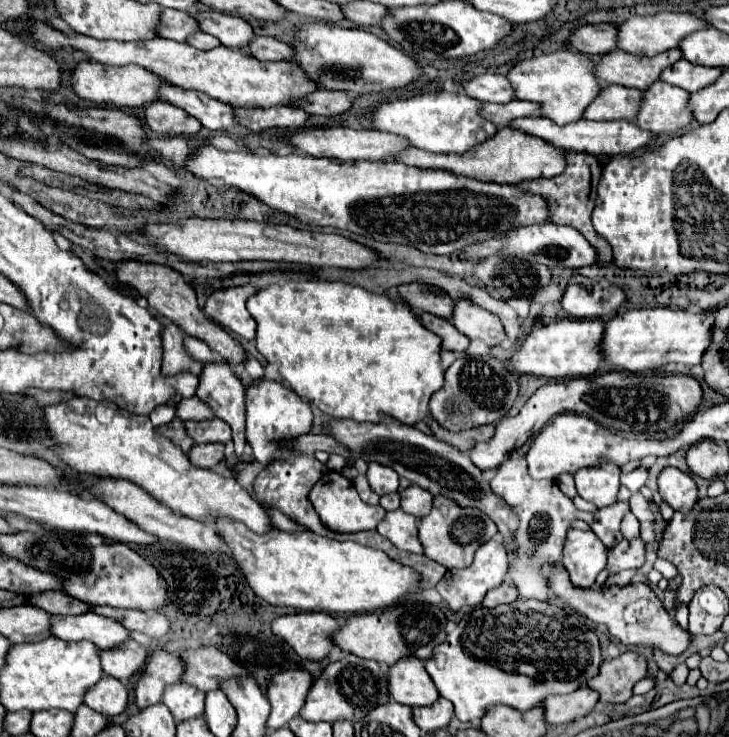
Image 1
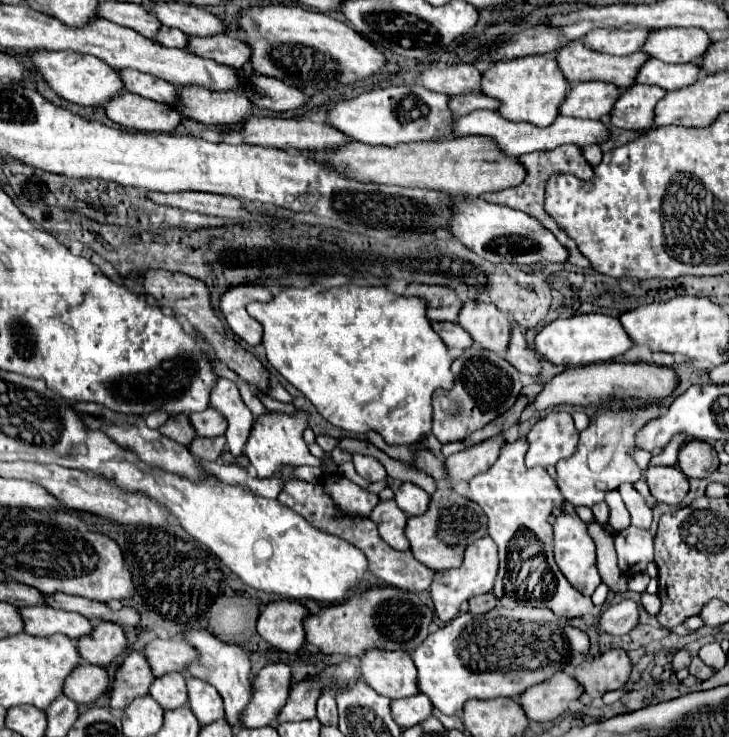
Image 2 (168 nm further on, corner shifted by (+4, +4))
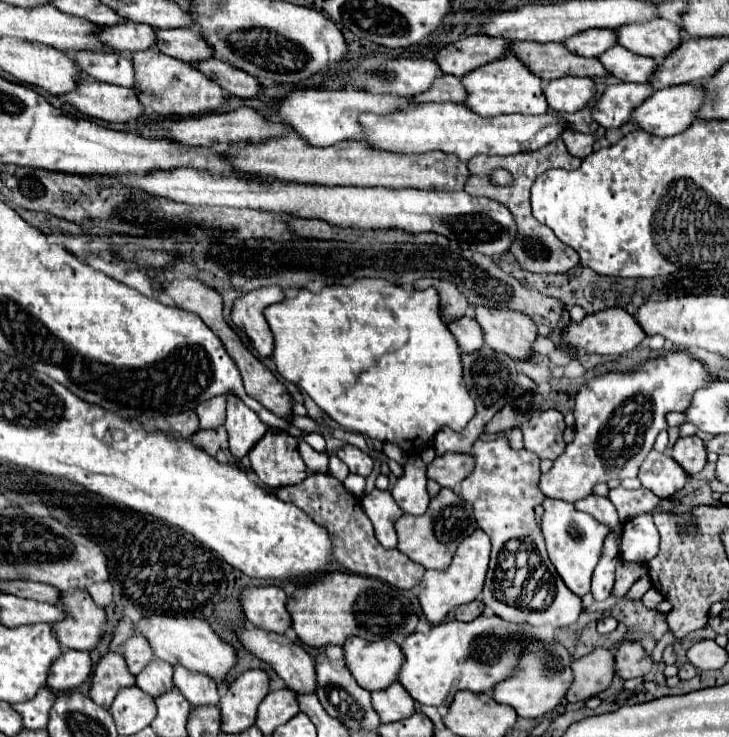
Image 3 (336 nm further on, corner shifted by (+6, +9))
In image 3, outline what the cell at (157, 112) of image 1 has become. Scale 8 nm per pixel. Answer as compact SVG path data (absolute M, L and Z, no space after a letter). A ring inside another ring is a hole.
M89 76L77 78L77 88L63 98L81 114L105 122L131 122L143 114L143 106L131 88L113 86Z

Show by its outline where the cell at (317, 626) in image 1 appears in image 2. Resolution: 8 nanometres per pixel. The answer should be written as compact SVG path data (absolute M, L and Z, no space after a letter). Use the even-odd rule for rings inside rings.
M273 601L261 611L257 631L273 647L287 653L297 653L305 645L303 619L309 615L311 613L299 601Z

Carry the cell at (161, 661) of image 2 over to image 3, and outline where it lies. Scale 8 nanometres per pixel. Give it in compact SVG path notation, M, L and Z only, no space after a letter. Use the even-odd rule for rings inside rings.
M139 634L131 636L129 640L125 640L121 644L121 648L123 648L123 656L125 656L125 662L127 662L127 668L135 676L145 668L145 664L149 660L153 660L153 652L151 652L147 640L143 636L139 636Z

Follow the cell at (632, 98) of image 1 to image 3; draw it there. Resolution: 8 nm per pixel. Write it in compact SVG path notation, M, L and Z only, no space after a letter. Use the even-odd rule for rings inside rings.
M559 78L551 80L543 88L547 104L557 112L577 112L589 104L595 96L595 84L591 78Z

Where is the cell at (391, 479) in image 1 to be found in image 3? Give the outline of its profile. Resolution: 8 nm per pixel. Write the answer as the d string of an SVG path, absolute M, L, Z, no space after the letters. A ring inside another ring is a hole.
M345 444L343 448L337 450L337 456L349 466L349 470L353 474L359 474L359 476L369 476L371 470L373 470L373 460L371 456L367 456L365 452L361 452L359 448L351 446L351 444Z

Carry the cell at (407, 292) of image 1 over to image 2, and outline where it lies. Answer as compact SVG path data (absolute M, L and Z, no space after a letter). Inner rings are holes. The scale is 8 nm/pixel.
M409 283L403 295L413 295L427 301L427 317L429 321L457 321L461 301L449 287L437 287L437 285L421 285L421 283Z

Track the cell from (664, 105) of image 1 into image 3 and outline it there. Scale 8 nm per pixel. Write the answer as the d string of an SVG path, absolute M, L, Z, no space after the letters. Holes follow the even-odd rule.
M625 84L609 86L591 110L591 118L603 128L619 128L629 122L631 112L653 94L651 84Z

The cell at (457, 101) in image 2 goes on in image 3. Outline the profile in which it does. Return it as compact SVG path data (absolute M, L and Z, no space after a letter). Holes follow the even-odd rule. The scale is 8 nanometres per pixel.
M441 76L435 84L415 96L415 102L463 102L467 96L461 78L457 76Z

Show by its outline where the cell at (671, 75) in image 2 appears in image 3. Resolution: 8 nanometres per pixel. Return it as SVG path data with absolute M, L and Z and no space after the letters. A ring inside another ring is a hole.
M621 46L603 52L603 56L599 56L599 62L607 68L611 76L615 76L621 82L649 82L657 66L655 60L633 54Z

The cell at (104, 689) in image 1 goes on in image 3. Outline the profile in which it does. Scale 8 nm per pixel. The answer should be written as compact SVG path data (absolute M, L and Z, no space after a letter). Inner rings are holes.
M63 650L63 656L51 664L51 672L47 676L47 686L55 692L65 692L77 688L91 674L91 658L87 652L79 650Z

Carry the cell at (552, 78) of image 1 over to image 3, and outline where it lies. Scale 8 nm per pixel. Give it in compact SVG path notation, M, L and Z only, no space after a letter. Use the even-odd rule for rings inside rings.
M507 54L505 58L493 60L467 76L461 78L467 88L467 100L463 106L471 108L479 116L499 116L499 114L545 114L547 100L543 96L543 80L525 68L525 64Z

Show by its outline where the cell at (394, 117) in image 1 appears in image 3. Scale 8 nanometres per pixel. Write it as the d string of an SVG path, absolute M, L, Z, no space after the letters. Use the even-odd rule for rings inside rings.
M295 90L285 96L285 100L277 108L277 116L281 122L307 140L311 146L331 146L343 140L355 140L363 136L361 124L357 116L361 112L375 112L375 114L389 114L395 108L407 108L411 100L391 96L391 94L371 94L363 90Z

